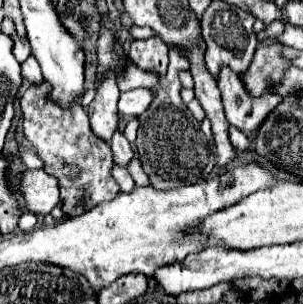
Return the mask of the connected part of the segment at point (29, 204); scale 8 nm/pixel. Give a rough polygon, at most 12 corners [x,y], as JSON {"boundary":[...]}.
{"boundary":[[43,169],[21,175],[25,209],[47,215],[59,203],[57,179]]}

